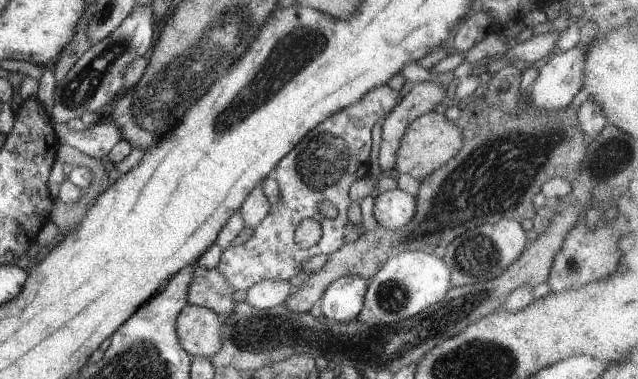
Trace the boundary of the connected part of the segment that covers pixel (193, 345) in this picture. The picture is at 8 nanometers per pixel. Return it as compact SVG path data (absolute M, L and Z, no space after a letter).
M186 303L175 322L177 340L190 357L210 359L221 348L221 323L222 316L216 312Z

